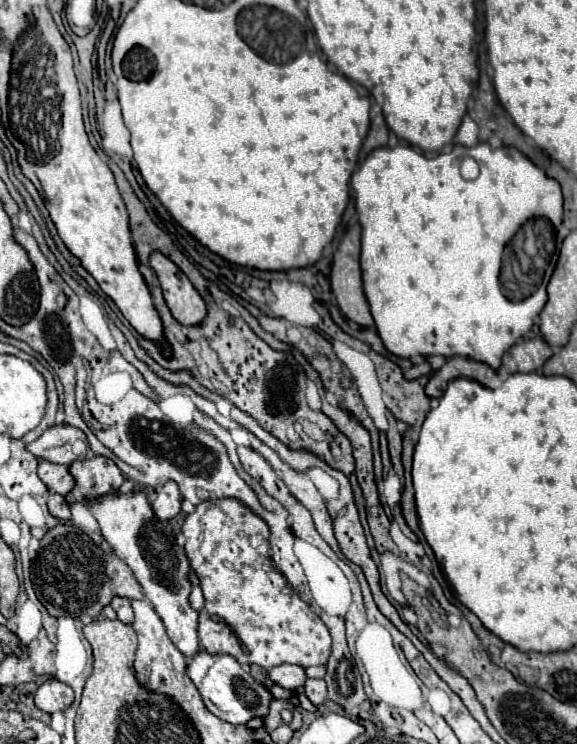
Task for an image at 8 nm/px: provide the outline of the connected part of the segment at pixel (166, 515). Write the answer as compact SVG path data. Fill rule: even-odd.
M166 482L162 488L158 488L152 508L160 520L170 520L180 512L180 504L182 504L182 496L178 490L178 484Z

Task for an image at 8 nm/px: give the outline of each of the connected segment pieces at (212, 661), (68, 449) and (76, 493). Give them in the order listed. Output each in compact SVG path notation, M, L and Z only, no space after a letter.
M198 652L190 664L188 664L188 676L196 684L196 688L202 694L202 700L206 708L216 714L218 718L230 722L230 724L246 724L252 718L266 718L272 702L270 690L256 682L232 656L224 654L208 654L208 652Z
M52 426L48 428L40 438L36 438L34 442L30 442L26 448L42 458L42 460L50 460L54 464L70 464L74 460L78 460L76 452L74 452L74 444L78 438L86 436L80 428L74 426Z
M104 456L78 460L70 464L70 472L76 480L76 488L66 496L68 502L88 502L96 496L116 492L124 482L124 476L118 466Z

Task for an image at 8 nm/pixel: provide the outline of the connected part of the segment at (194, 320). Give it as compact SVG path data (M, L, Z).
M162 252L150 254L150 266L160 280L162 296L172 316L186 326L200 324L206 318L206 306L188 276Z

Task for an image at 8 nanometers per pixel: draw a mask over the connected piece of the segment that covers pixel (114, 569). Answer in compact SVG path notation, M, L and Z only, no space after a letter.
M58 524L46 532L46 536L40 540L38 558L34 560L30 574L38 600L56 618L80 618L82 614L96 618L114 596L126 596L130 600L144 598L132 570L116 554L102 552L86 532L72 524Z

